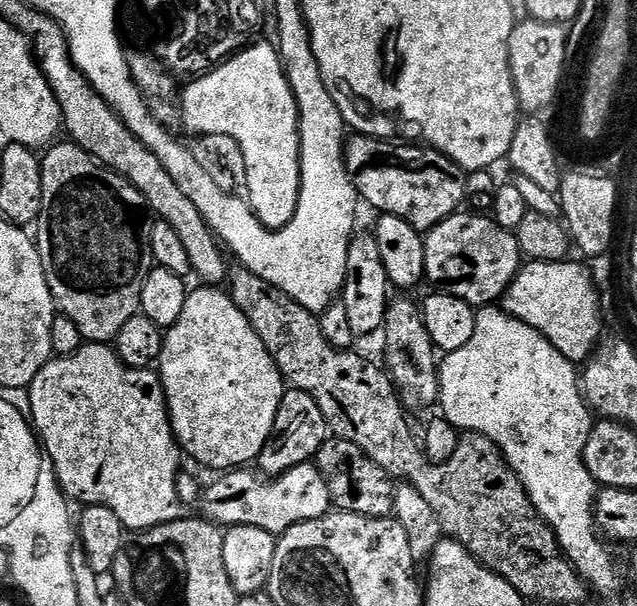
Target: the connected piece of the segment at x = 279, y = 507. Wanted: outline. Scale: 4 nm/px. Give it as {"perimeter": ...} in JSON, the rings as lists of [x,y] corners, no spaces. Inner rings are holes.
{"perimeter":[[[308,463],[293,467],[280,477],[268,479],[247,467],[224,472],[203,493],[202,516],[223,527],[248,525],[261,527],[265,531],[281,535],[297,523],[309,519],[321,519],[332,512],[329,487],[321,475],[318,465]]]}

